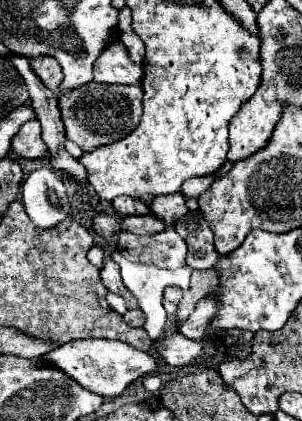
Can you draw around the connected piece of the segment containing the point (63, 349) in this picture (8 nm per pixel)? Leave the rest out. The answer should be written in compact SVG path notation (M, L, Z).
M75 339L69 341L53 351L49 351L43 357L43 363L63 371L67 377L77 381L83 389L97 393L101 397L119 397L129 383L133 383L137 377L145 373L153 373L157 369L155 359L139 349L133 349L131 345L125 345L123 341L113 339Z

